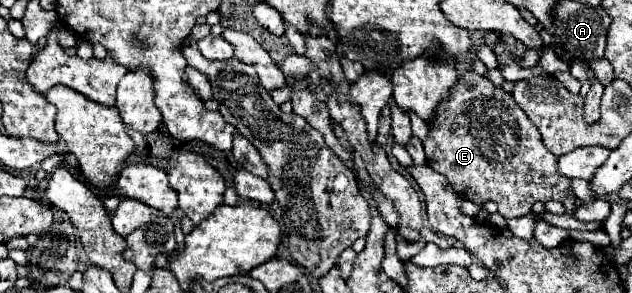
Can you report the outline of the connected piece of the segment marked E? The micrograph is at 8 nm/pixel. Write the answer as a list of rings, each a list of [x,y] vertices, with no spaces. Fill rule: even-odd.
[[[468,71],[466,75],[462,75],[456,81],[456,85],[450,89],[450,97],[442,101],[438,109],[438,117],[430,125],[428,139],[424,141],[424,151],[426,151],[428,165],[434,171],[442,173],[460,197],[470,199],[472,203],[478,203],[478,205],[484,205],[486,201],[494,201],[498,205],[498,213],[506,219],[528,215],[530,207],[536,201],[562,203],[564,199],[574,197],[570,189],[570,179],[556,169],[558,157],[552,155],[542,145],[542,137],[536,125],[532,125],[526,113],[516,105],[514,97],[504,89],[496,87],[490,79],[476,75],[474,71]]]

